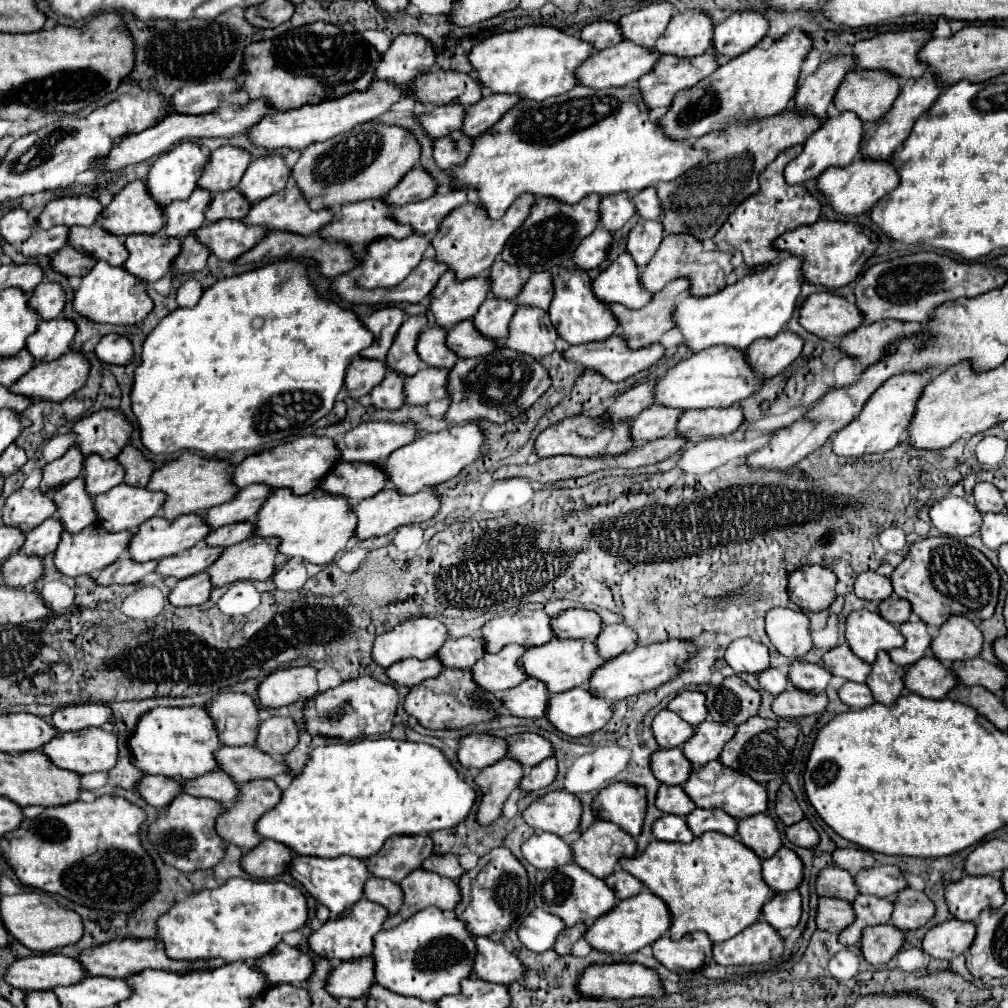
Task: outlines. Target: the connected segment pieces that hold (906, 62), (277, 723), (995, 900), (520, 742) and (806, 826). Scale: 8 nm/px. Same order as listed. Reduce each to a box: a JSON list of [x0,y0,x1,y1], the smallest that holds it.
[[854,28,932,78],[256,718,298,758],[944,876,1006,922],[506,732,552,770],[786,818,818,848]]

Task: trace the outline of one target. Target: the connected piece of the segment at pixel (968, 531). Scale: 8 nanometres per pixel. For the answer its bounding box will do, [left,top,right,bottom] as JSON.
[930,496,982,536]

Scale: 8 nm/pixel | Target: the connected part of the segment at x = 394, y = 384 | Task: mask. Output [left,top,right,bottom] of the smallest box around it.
[372,372,406,410]

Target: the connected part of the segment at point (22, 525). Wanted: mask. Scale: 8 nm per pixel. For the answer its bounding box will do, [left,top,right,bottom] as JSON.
[4,488,56,532]

